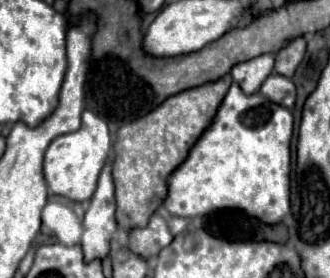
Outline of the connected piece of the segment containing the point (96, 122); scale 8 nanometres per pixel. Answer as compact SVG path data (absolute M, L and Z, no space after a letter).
M85 111L83 113L83 123L75 133L65 133L53 139L45 151L45 161L43 161L43 175L47 181L47 187L53 195L61 195L65 199L85 203L91 199L95 193L97 177L101 167L107 161L111 149L111 139L109 139L109 129L103 119L99 119L95 113Z

